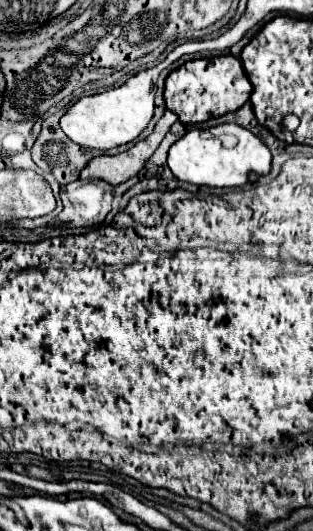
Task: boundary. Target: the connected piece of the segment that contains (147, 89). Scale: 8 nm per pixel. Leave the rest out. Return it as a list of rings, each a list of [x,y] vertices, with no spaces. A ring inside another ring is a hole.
[[[175,50],[169,54],[167,60],[163,60],[161,64],[141,70],[139,74],[131,76],[123,86],[101,92],[101,94],[93,94],[93,96],[83,96],[79,98],[61,118],[61,130],[79,146],[83,148],[97,148],[97,150],[109,150],[115,146],[123,146],[129,144],[131,140],[135,140],[149,124],[149,120],[153,118],[153,88],[155,88],[155,80],[161,74],[161,70],[165,70],[171,62],[175,62],[181,56],[181,50]]]

